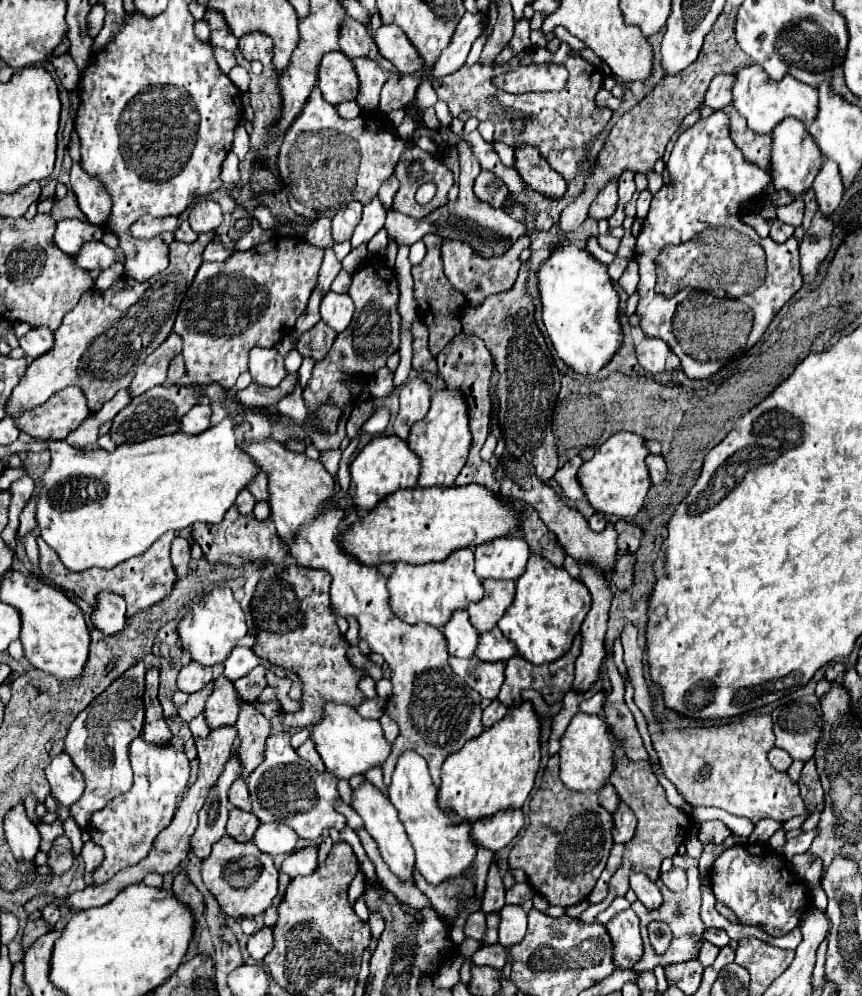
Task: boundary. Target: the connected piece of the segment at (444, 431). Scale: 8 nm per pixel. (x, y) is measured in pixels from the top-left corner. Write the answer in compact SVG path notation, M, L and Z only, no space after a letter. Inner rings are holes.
M447 389L435 391L431 397L431 409L429 413L417 421L411 427L409 447L419 455L421 459L421 487L449 487L455 483L455 477L463 469L469 449L471 449L471 431L469 431L469 413L467 413L467 401L461 393L461 389Z

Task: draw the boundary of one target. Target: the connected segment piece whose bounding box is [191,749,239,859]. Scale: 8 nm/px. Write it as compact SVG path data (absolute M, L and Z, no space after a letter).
M235 749L219 775L219 781L209 789L207 801L199 811L199 825L191 837L191 849L199 859L205 859L211 853L211 845L217 843L225 835L225 825L229 819L229 801L227 791L231 783L239 777L239 759L235 757Z

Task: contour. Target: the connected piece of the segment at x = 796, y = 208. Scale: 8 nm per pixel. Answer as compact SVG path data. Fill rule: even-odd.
M795 199L789 205L777 209L777 219L783 221L783 223L789 223L793 227L797 227L803 221L803 207L805 207L803 199Z

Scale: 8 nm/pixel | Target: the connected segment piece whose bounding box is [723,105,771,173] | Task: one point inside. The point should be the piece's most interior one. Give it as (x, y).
(756, 148)

